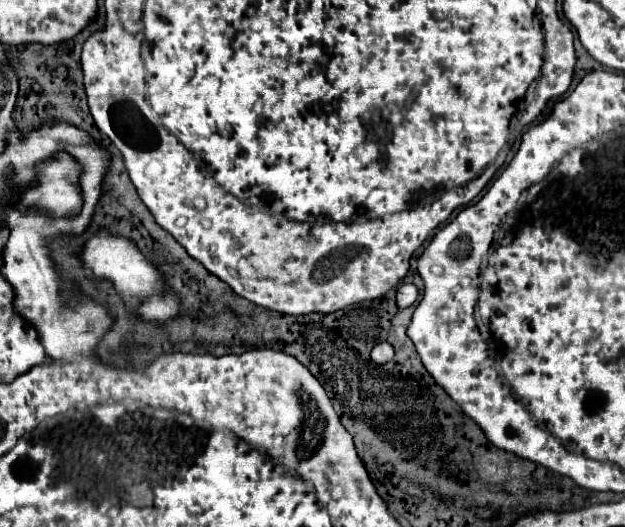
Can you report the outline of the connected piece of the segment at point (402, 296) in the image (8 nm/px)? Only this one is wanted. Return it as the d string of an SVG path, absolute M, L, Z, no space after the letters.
M413 283L399 285L399 289L397 289L397 305L399 305L399 309L411 307L417 301L417 297L419 297L419 289Z

